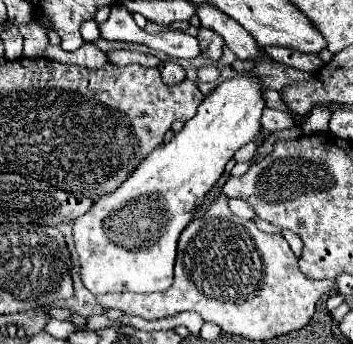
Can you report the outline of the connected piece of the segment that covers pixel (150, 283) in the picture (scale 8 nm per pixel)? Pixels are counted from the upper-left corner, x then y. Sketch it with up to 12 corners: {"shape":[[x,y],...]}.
{"shape":[[223,81],[75,219],[93,295],[167,291],[181,229],[265,109]]}

